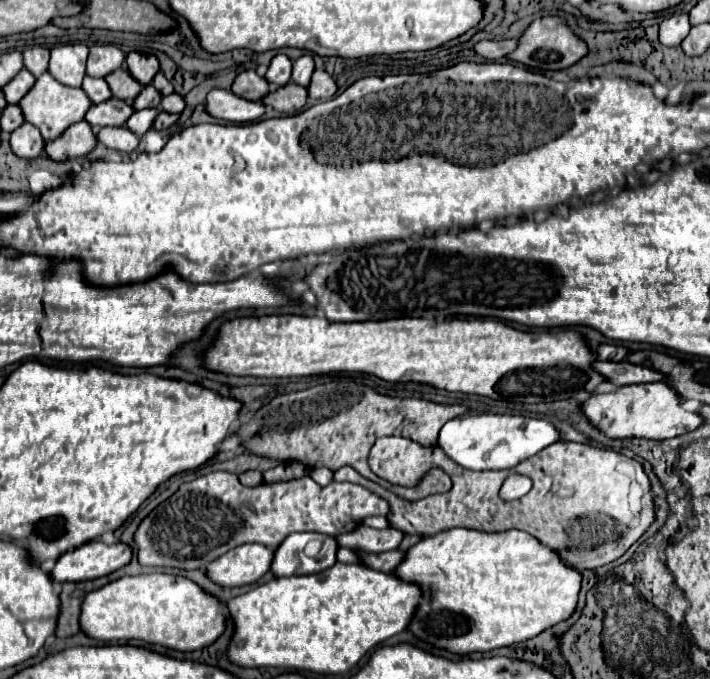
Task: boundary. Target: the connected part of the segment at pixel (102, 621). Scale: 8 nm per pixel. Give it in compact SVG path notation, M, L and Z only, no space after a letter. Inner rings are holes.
M141 574L123 576L89 592L81 604L79 626L85 636L101 642L141 640L177 652L193 652L209 646L221 636L225 630L225 618L227 614L219 600L205 594L191 580L171 574Z

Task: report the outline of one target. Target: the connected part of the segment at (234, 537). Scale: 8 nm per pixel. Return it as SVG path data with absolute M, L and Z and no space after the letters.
M209 472L179 490L147 514L133 534L135 556L141 566L195 570L205 568L241 544L277 548L291 532L323 532L337 536L355 530L367 516L389 513L386 500L359 484L315 484L309 476L247 488L231 472Z

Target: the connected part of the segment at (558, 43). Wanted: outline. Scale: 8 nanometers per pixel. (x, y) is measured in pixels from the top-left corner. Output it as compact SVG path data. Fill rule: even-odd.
M551 16L547 18L535 18L521 34L517 48L507 54L507 60L519 62L531 70L549 72L549 70L565 70L579 62L587 54L587 46L583 40L579 40L565 24L557 24L551 28Z

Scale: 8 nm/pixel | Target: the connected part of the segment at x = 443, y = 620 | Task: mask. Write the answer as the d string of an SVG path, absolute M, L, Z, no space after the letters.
M453 528L421 538L407 550L403 564L399 564L393 574L399 574L401 580L419 584L423 588L423 602L415 610L407 630L417 640L453 654L489 652L541 634L549 626L567 620L575 612L581 588L581 572L565 566L553 550L521 530L489 534Z

